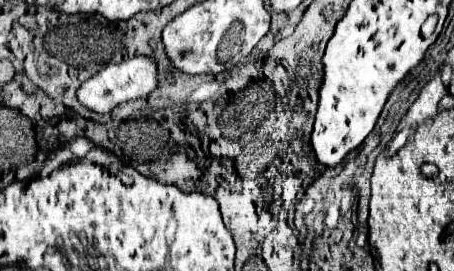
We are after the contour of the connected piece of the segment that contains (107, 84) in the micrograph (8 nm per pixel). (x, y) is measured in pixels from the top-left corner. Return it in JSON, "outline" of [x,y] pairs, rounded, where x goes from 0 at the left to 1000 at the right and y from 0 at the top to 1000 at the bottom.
{"outline":[[[295,207],[295,214],[273,221],[269,236],[242,236],[233,251],[225,251],[211,280],[203,280],[194,303],[185,303],[172,325],[172,369],[198,406],[207,406],[216,421],[233,421],[269,376],[322,362],[330,339],[339,339],[348,325],[348,310],[352,310],[348,303],[348,244],[344,244],[339,214]]]}

